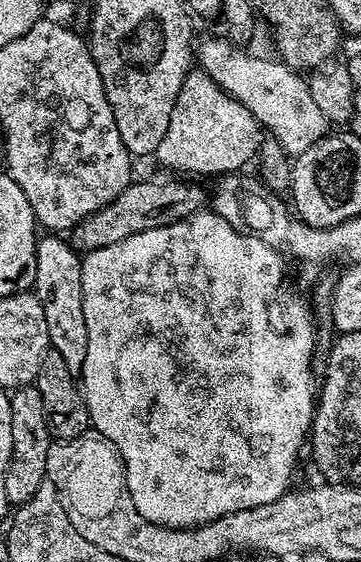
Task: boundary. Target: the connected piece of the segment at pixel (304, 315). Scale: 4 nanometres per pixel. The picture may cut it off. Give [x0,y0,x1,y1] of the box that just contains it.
[79,211,317,529]

